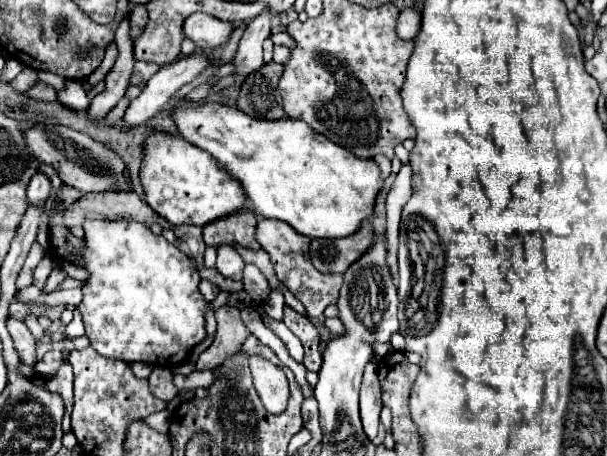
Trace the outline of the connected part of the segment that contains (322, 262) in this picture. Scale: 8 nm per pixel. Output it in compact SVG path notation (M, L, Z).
M366 221L360 231L344 239L314 239L310 259L322 273L344 273L374 243L374 227Z

